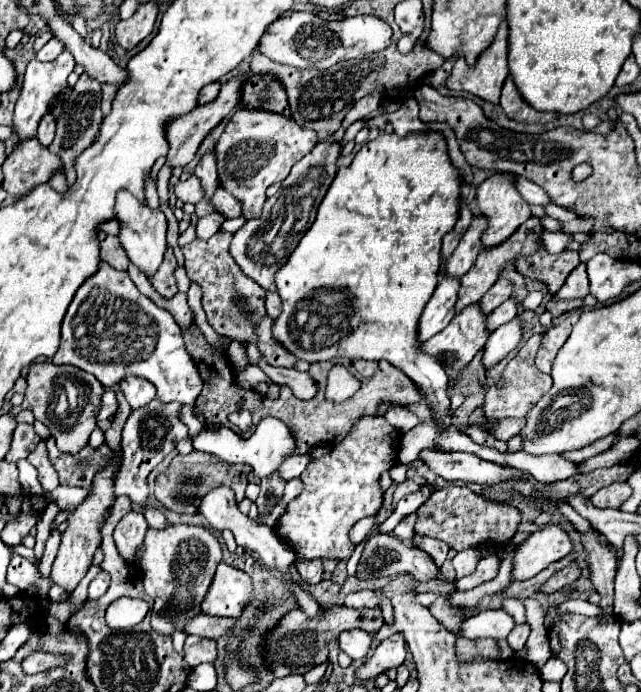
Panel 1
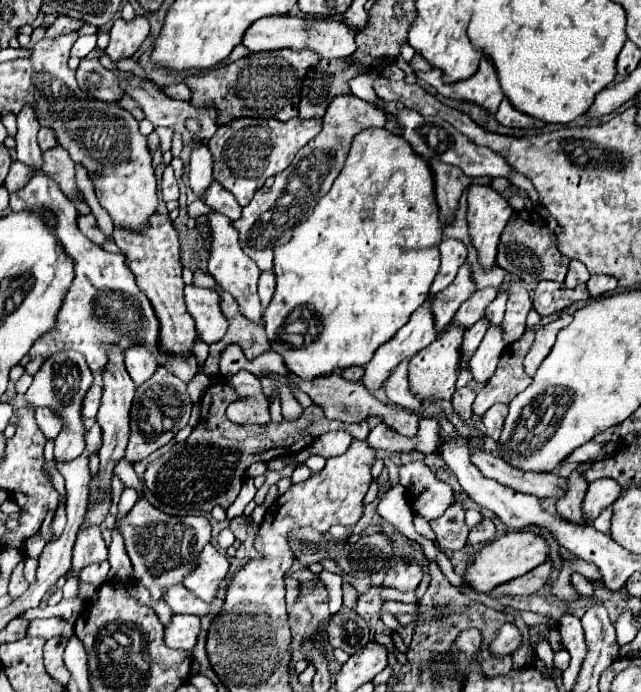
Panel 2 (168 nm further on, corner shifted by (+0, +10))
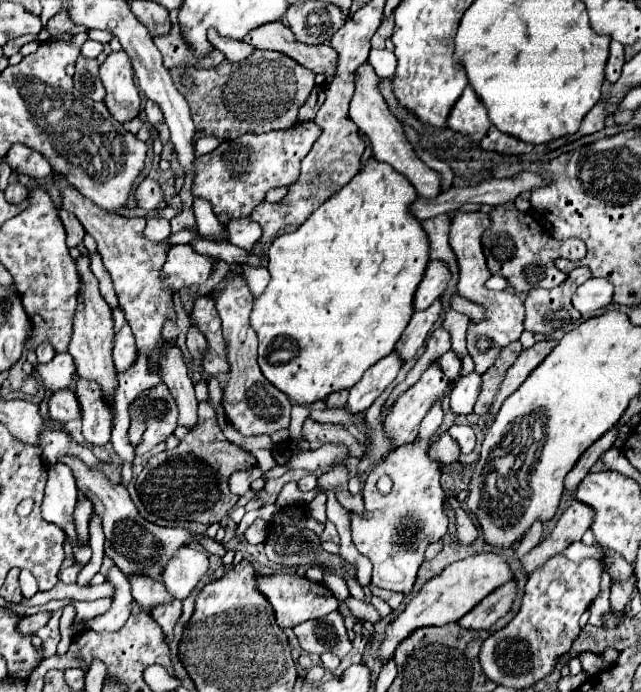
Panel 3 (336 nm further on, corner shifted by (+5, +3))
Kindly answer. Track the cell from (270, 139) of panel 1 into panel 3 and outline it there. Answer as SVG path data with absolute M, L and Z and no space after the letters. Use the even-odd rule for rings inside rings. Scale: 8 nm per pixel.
M305 121L283 131L269 131L263 135L245 133L237 139L223 141L217 149L201 155L199 161L195 161L193 195L209 199L221 223L229 219L249 217L255 205L265 199L265 193L269 189L295 183L299 177L299 163L311 151L319 135L321 129L313 121Z

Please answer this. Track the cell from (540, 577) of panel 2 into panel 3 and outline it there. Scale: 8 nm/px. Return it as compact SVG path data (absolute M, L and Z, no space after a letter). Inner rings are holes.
M509 581L507 585L501 585L491 595L487 595L467 615L463 615L459 623L469 629L489 629L497 619L501 619L505 613L511 611L515 595L517 595L517 581Z

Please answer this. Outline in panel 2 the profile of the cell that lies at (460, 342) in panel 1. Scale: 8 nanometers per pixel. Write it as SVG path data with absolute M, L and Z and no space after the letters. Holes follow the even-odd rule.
M452 326L452 330L446 330L430 346L426 346L416 356L412 356L410 370L408 370L408 380L410 380L410 390L416 398L428 400L428 402L450 400L452 398L452 394L456 390L456 378L458 378L462 334L464 334L464 330Z

